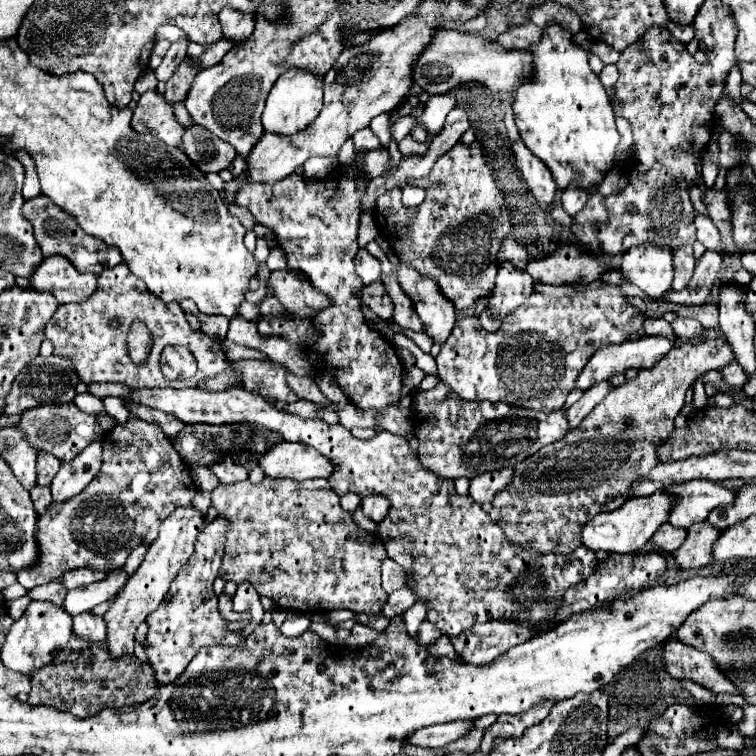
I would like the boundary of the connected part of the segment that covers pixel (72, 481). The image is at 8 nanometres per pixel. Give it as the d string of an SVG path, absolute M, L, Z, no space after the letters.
M102 435L96 437L78 457L62 463L50 487L54 501L68 501L68 497L76 497L76 493L84 491L96 477L102 465L102 439Z

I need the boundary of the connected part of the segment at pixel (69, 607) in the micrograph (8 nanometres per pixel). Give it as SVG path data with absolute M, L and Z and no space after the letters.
M116 569L112 573L108 573L108 577L100 583L92 583L88 587L82 589L72 589L68 591L66 599L64 599L64 609L68 615L78 615L84 611L94 609L96 605L108 601L110 597L114 597L124 585L126 585L126 573L122 569Z

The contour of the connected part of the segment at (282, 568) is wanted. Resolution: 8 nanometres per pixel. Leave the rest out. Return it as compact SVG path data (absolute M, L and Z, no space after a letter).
M264 479L260 485L252 485L250 481L242 481L242 483L232 483L232 485L218 485L212 491L212 509L218 515L226 517L228 523L228 531L226 531L226 547L224 547L224 557L222 557L222 565L220 565L220 575L226 581L250 581L256 591L268 599L272 599L276 603L276 607L282 607L286 611L320 611L320 613L328 613L334 609L350 609L356 613L364 613L364 615L374 615L374 617L382 617L382 607L388 601L386 591L380 585L380 563L386 557L386 549L380 541L378 535L368 533L364 529L360 529L354 521L352 515L342 511L340 501L336 491L330 487L330 483L326 479L308 479L308 481L276 481L276 479Z

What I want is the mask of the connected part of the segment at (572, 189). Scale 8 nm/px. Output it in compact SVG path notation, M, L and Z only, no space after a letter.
M568 185L568 189L562 191L560 199L562 199L562 207L568 215L576 215L588 201L588 193L584 193L584 189L576 189L576 185Z

